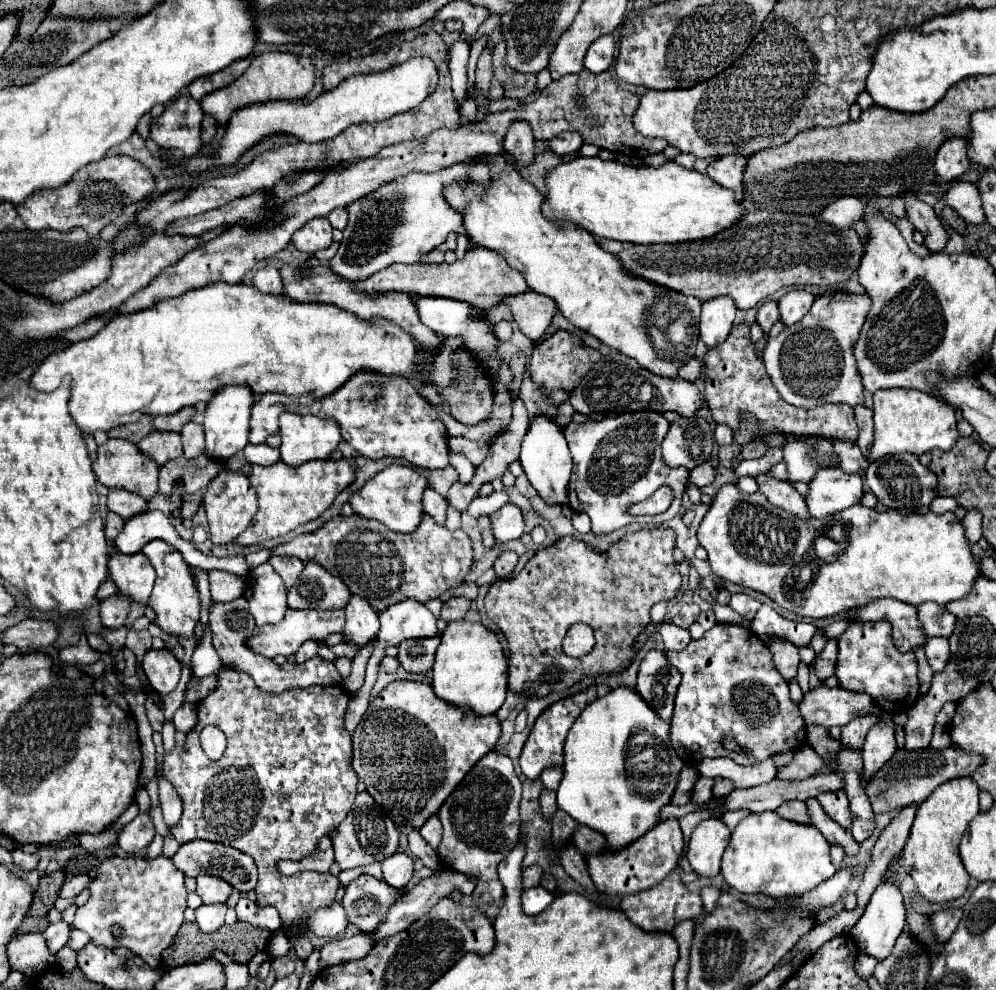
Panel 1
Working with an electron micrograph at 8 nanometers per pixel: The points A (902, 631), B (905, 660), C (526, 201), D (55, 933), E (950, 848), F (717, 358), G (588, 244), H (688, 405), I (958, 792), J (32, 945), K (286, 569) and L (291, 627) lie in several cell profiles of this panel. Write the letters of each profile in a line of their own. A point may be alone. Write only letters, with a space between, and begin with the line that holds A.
A
B
C G
D
E I
F
H
J
K
L

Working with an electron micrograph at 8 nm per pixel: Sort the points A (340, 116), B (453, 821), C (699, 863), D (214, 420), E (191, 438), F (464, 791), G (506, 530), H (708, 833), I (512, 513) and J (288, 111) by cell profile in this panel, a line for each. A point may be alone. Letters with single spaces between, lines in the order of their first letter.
A J
B F
C H
D
E
G I

